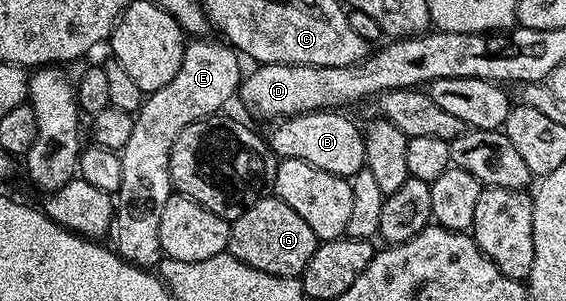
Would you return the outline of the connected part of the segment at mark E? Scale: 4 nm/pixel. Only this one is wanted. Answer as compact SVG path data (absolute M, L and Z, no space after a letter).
M194 38L187 43L186 53L180 62L180 70L176 70L176 78L172 78L168 86L160 86L160 90L149 93L143 99L142 106L134 118L132 135L120 149L122 161L120 162L120 186L116 193L116 227L112 232L115 245L113 244L113 247L122 259L138 269L157 269L164 259L160 246L160 214L164 214L164 202L168 202L172 194L170 151L172 142L176 140L176 134L180 134L180 130L184 130L184 126L192 122L205 120L208 116L221 113L225 109L222 107L233 96L235 99L236 91L244 76L244 72L238 69L239 53L231 47L224 48L220 44L212 44L209 40Z

